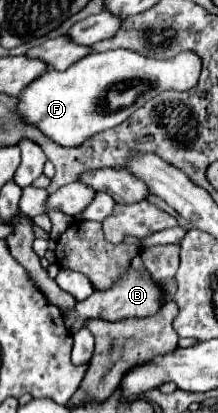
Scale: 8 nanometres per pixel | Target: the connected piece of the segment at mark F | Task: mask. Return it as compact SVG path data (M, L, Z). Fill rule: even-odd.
M113 49L113 51L105 51L105 53L91 53L91 55L83 57L81 61L73 63L65 71L47 71L39 79L35 79L35 83L31 83L27 87L27 91L19 97L17 113L27 123L33 123L41 131L45 131L45 135L51 137L55 143L73 147L73 145L83 143L87 137L91 137L99 131L105 131L105 129L111 129L111 127L123 123L135 109L139 109L143 103L147 103L151 97L155 97L163 91L189 91L191 87L197 85L199 75L201 75L201 57L195 55L195 51L181 51L171 59L145 57L131 49ZM125 91L129 91L129 101L127 101L129 105L119 101L119 97Z

